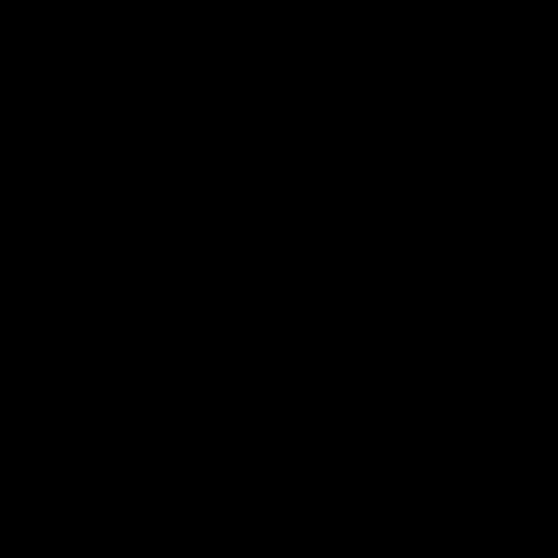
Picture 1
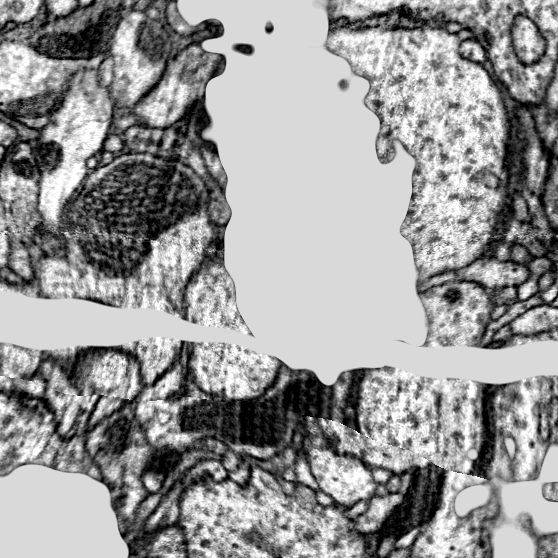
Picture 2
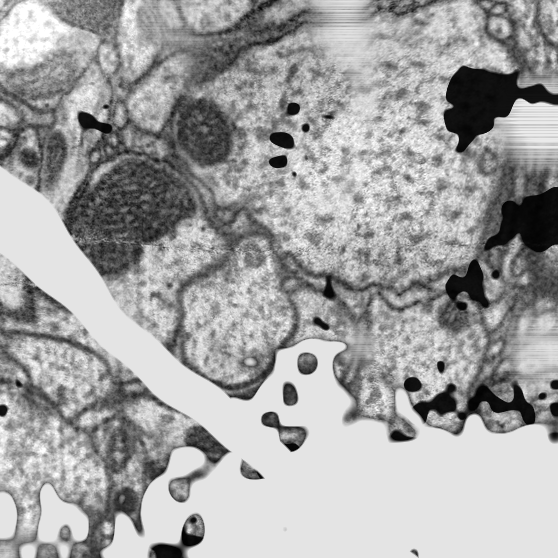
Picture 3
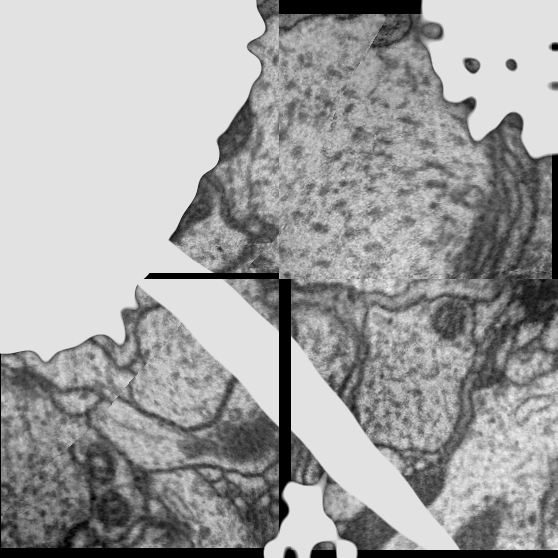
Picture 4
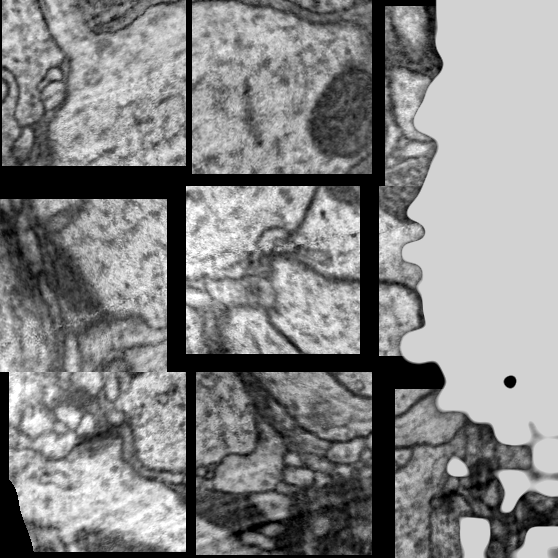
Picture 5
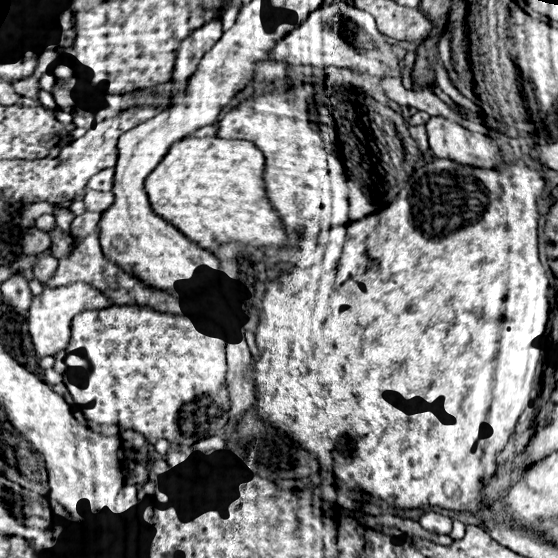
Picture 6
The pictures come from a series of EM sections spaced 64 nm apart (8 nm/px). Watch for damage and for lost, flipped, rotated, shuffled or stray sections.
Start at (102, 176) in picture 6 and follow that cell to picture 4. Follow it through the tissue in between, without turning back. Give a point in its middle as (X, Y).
(209, 475)

